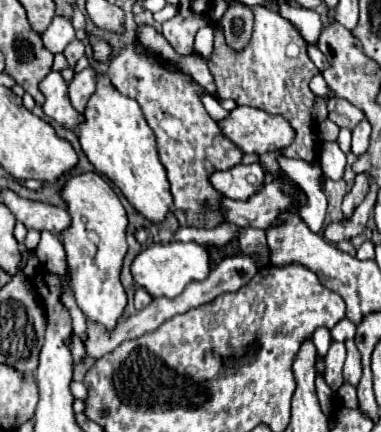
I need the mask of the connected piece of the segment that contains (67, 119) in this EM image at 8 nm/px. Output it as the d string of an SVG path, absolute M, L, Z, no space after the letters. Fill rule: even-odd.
M52 71L50 75L44 77L44 81L40 83L40 91L46 97L46 103L42 105L44 115L48 115L50 119L54 119L56 123L60 123L66 129L74 129L80 123L84 123L84 115L78 113L70 99L68 99L68 87L66 81L62 79L62 75L58 71Z

